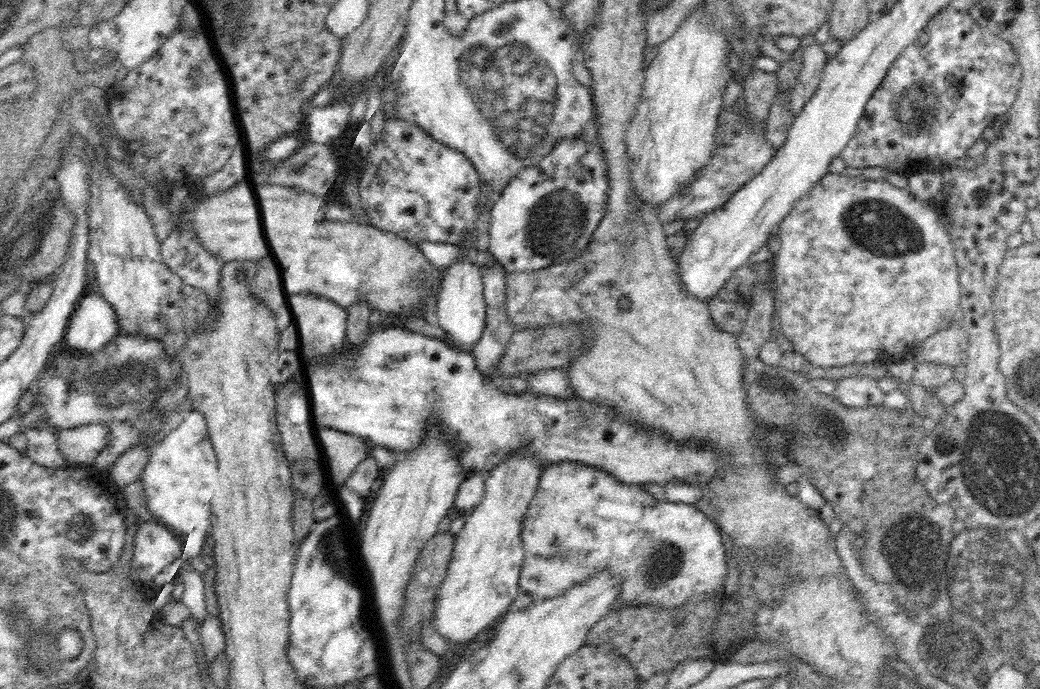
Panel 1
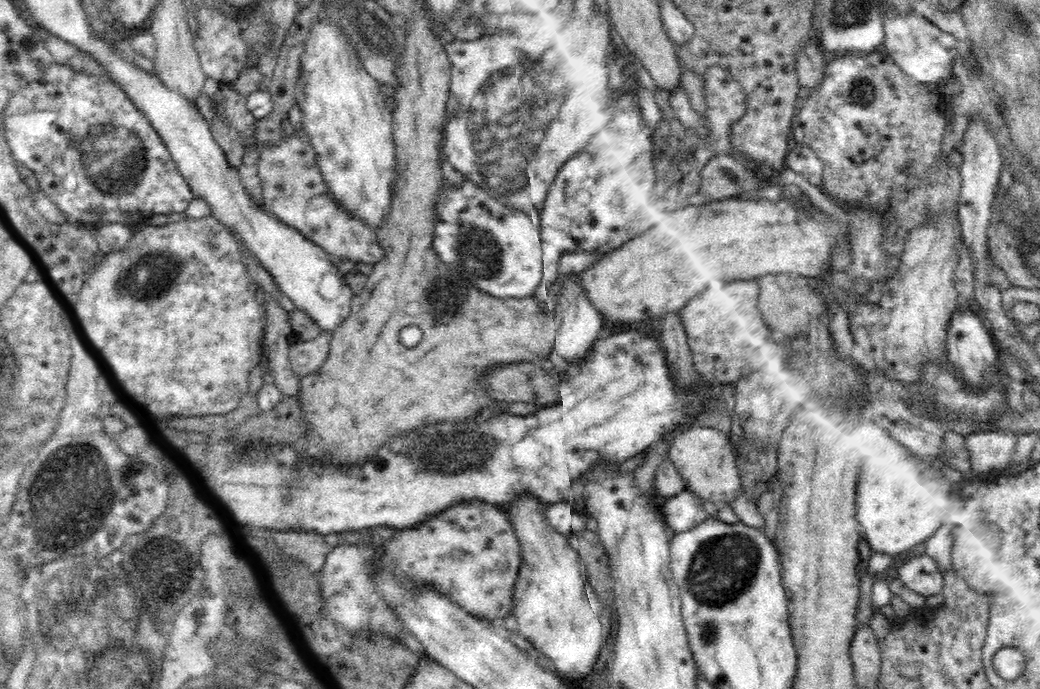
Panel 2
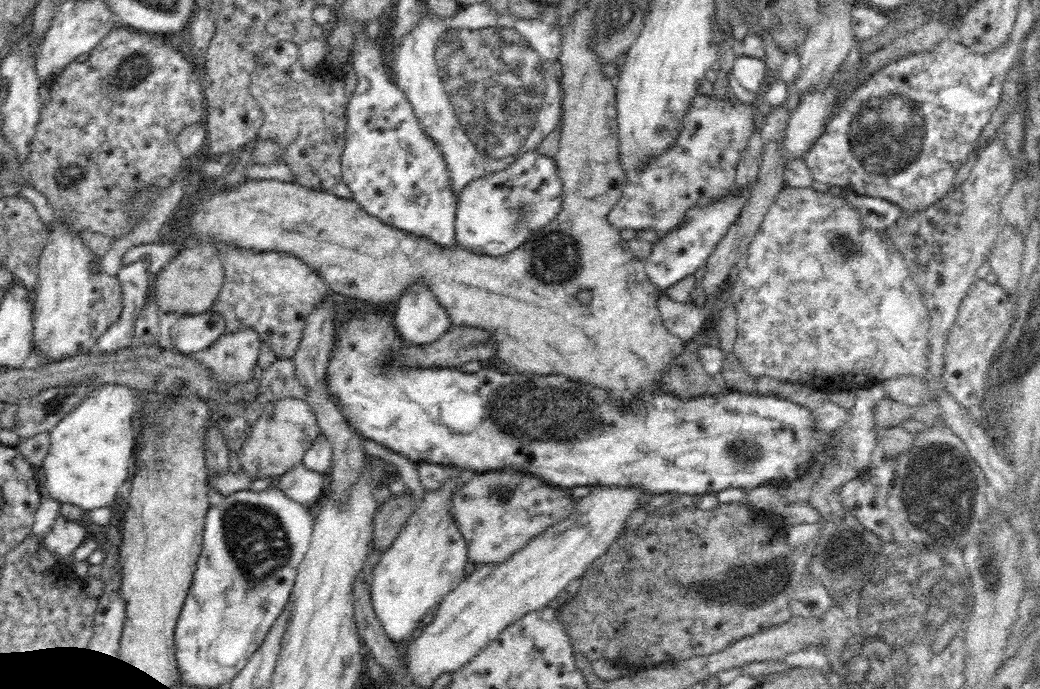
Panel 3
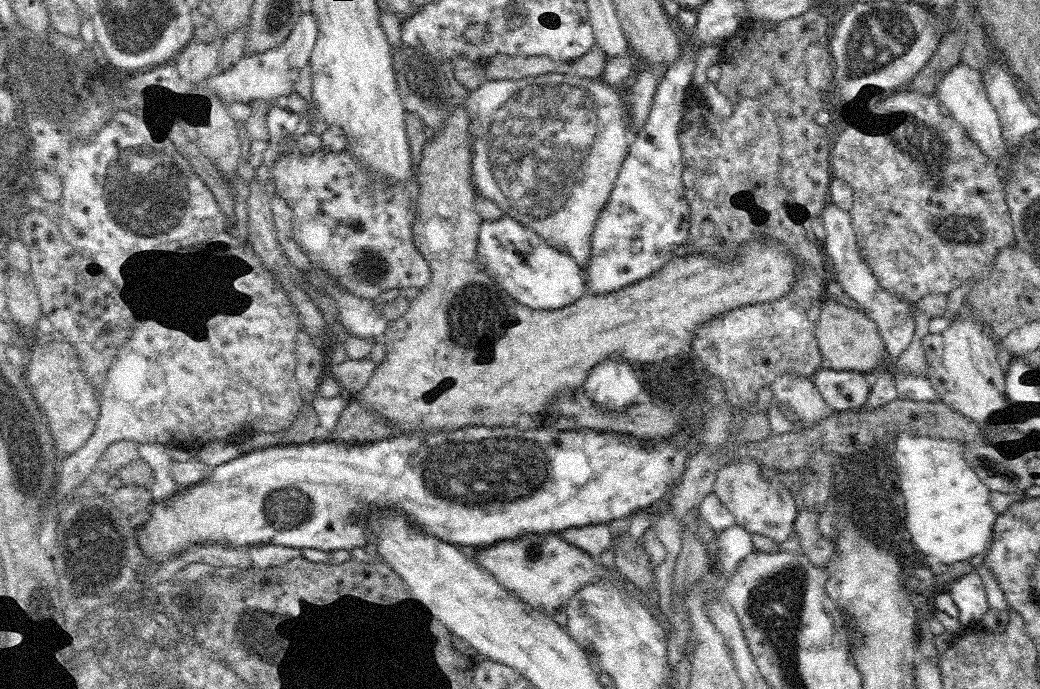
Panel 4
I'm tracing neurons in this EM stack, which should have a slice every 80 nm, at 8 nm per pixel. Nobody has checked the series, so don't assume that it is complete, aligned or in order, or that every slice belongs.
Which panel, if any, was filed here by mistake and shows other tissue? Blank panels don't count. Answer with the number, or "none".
none

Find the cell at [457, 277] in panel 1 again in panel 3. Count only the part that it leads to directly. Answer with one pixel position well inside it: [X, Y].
[419, 319]

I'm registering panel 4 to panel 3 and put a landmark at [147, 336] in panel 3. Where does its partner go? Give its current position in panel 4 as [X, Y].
[885, 391]

